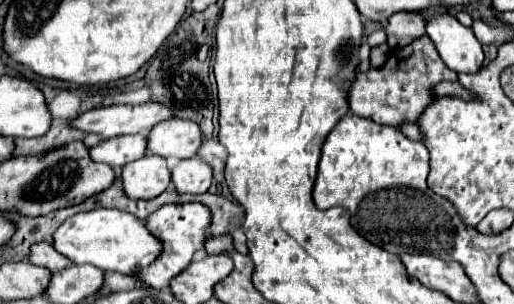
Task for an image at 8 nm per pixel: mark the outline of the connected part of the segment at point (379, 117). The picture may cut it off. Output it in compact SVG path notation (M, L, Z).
M426 34L412 40L408 56L404 56L402 50L408 50L408 46L400 48L400 54L398 52L390 54L390 58L382 68L370 68L366 74L358 72L358 78L348 98L352 114L372 118L378 124L404 126L408 122L416 122L420 114L426 110L426 106L430 106L436 100L434 88L442 80L456 82L458 74L452 72L448 66L444 66L442 58L436 54L436 46L432 46Z

